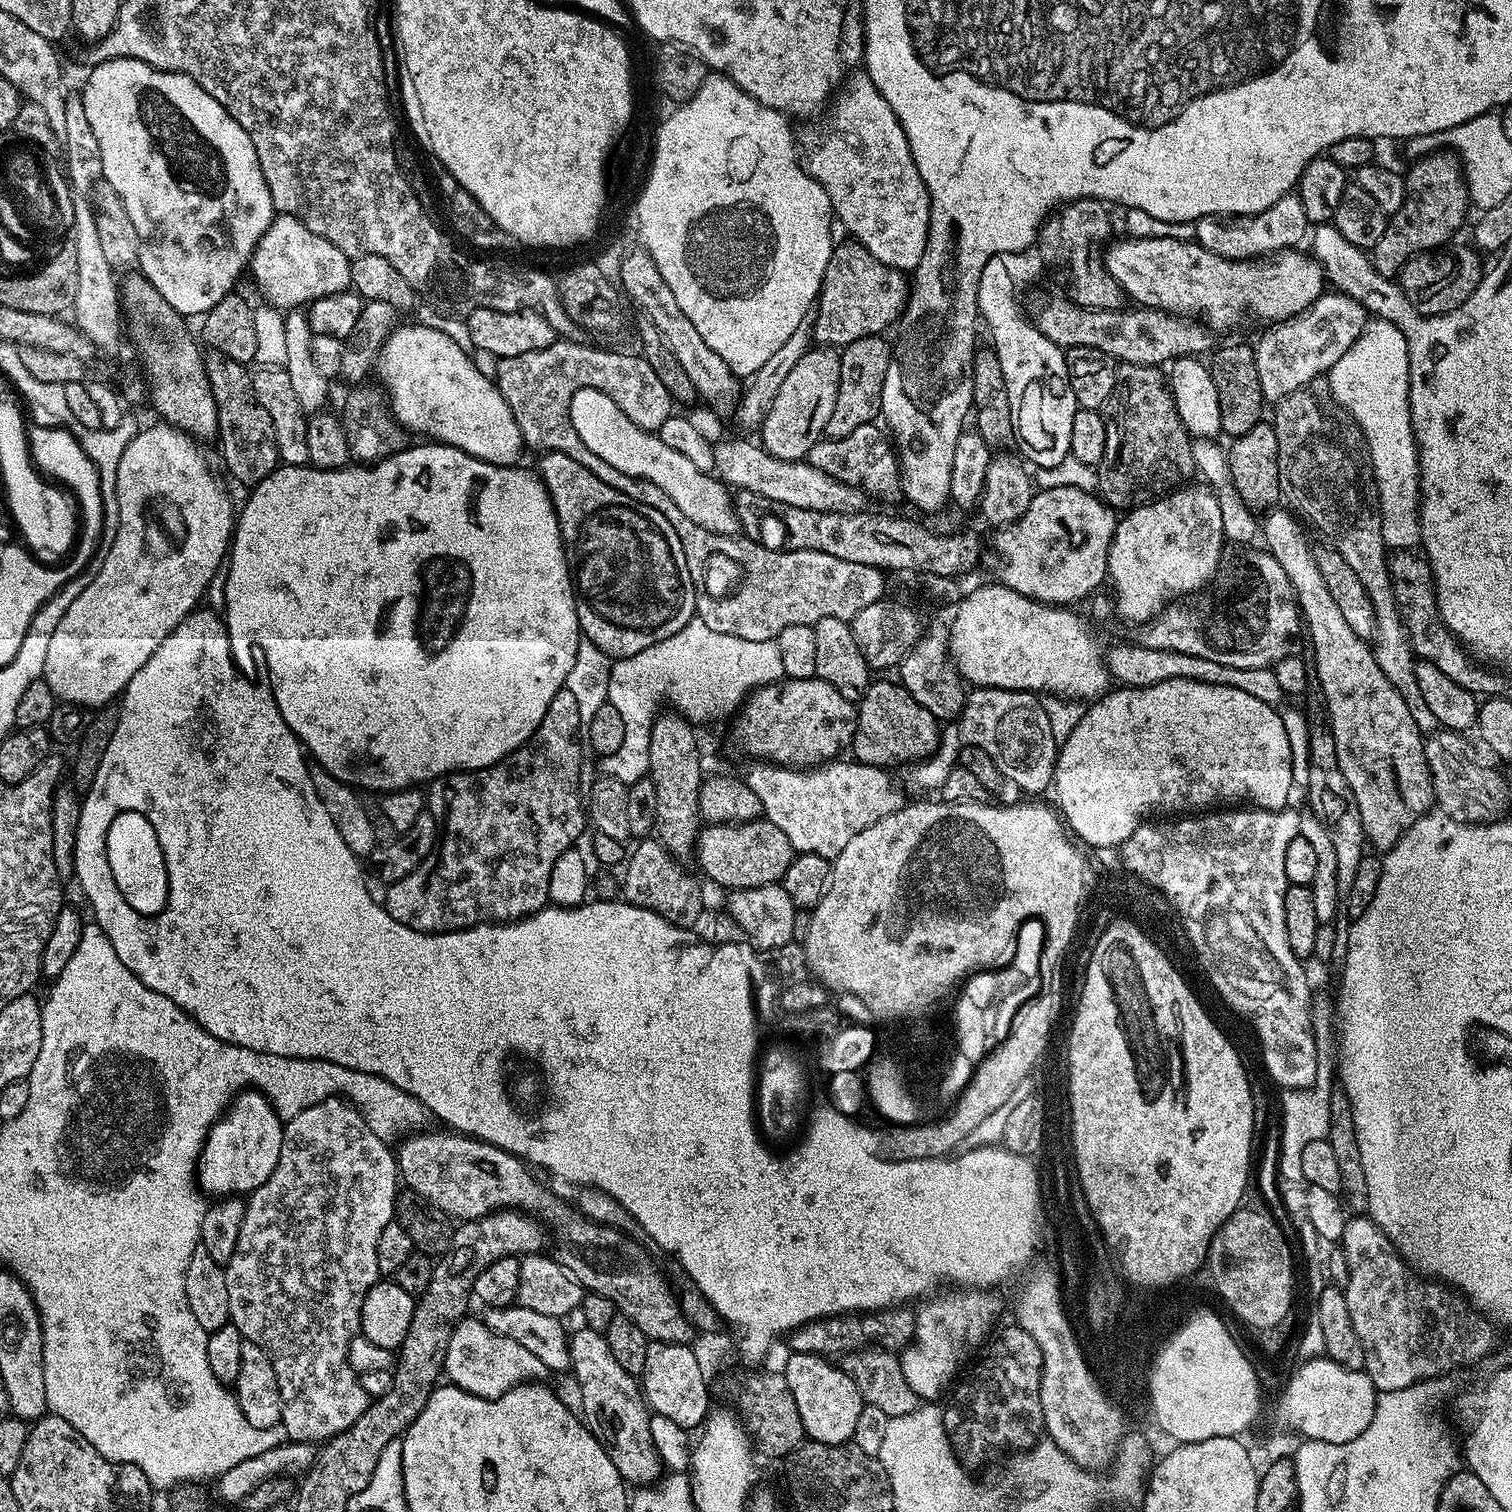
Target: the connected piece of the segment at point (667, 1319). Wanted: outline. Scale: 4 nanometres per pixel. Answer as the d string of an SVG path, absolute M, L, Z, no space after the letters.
M421 1130L401 1139L400 1149L397 1147L394 1152L399 1179L408 1183L409 1193L439 1208L449 1218L457 1216L457 1221L460 1222L482 1219L500 1209L517 1209L534 1214L536 1219L547 1225L551 1231L552 1228L556 1231L556 1236L560 1239L558 1260L577 1275L589 1293L610 1298L617 1313L634 1322L634 1326L638 1326L638 1330L642 1330L642 1334L646 1334L649 1341L661 1340L667 1344L686 1345L693 1343L692 1322L685 1316L683 1307L678 1303L678 1296L672 1293L672 1288L664 1281L663 1274L652 1265L651 1258L630 1237L623 1236L624 1232L619 1227L608 1227L588 1220L571 1203L563 1204L554 1193L547 1192L532 1177L533 1169L525 1161L512 1156L506 1150L487 1144L484 1140L477 1140L475 1136L466 1136L451 1130L428 1131Z

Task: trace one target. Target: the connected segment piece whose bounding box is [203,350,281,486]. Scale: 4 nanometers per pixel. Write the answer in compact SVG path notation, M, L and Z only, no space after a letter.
M211 350L205 351L203 358L204 372L217 408L216 431L224 451L224 464L238 483L254 486L281 463L278 442L274 438L274 422L270 422L270 414L266 414L262 402L254 395L252 372L245 365Z

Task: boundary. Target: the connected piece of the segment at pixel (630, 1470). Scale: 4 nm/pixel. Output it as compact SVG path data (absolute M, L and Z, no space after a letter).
M581 1326L577 1332L573 1331L569 1335L568 1349L572 1359L570 1372L571 1375L576 1375L576 1384L580 1387L580 1404L584 1407L584 1412L582 1411L584 1423L596 1435L596 1440L604 1447L606 1454L610 1454L610 1462L618 1466L618 1474L622 1479L632 1486L655 1485L661 1479L665 1466L660 1461L658 1450L654 1448L654 1437L650 1434L653 1413L649 1409L647 1400L644 1399L644 1393L637 1377L626 1374L626 1370L618 1366L614 1354L610 1354L610 1346L605 1333Z

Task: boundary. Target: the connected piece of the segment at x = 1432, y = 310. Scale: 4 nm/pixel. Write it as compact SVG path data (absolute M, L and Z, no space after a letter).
M1454 245L1412 257L1399 274L1400 288L1424 316L1448 315L1450 310L1464 307L1470 294L1480 285L1484 273L1484 265L1480 262L1481 255L1473 247Z

